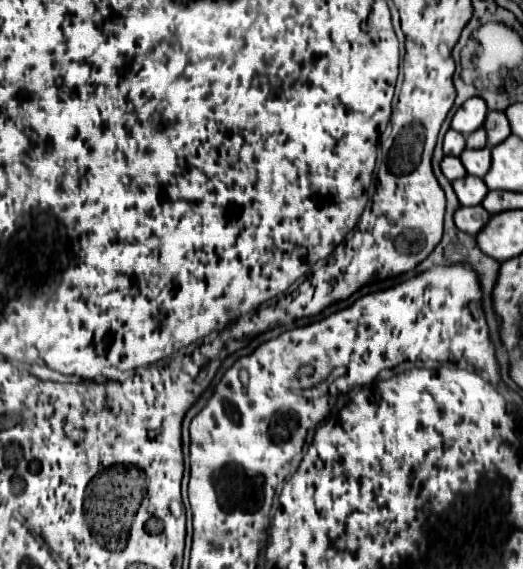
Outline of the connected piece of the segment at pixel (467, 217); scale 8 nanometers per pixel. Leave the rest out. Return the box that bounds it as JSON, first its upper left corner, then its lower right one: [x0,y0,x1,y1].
[455,204,491,236]

